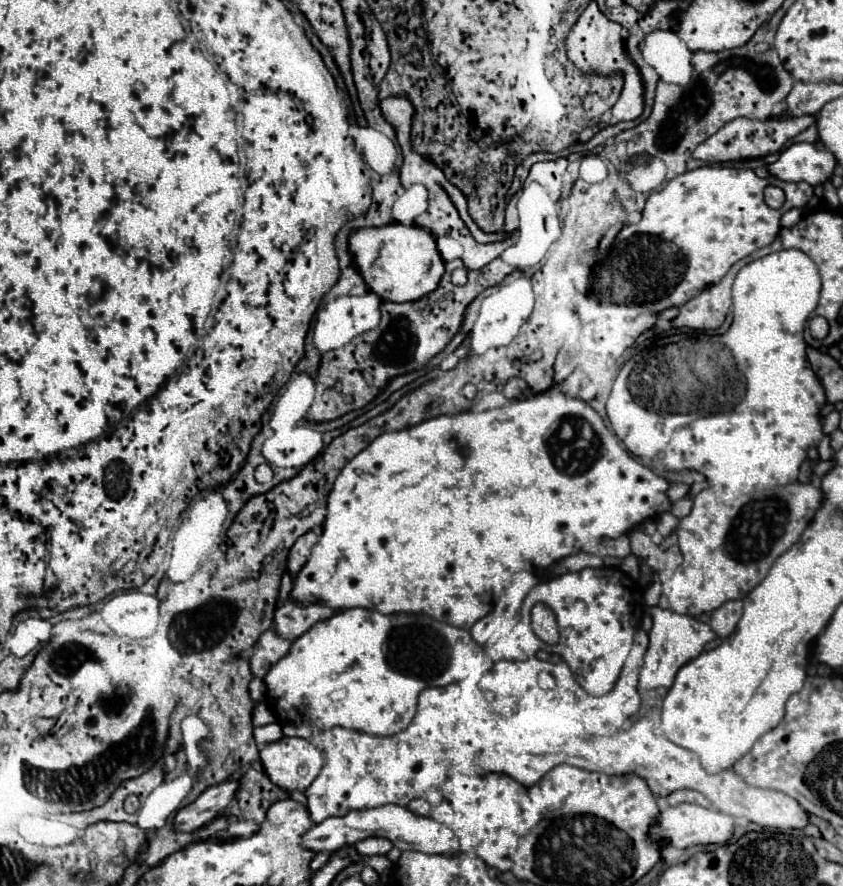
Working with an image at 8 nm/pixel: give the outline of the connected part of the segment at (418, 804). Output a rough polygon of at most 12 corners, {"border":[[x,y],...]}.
{"border":[[411,799],[407,809],[415,815],[429,815],[425,799]]}

